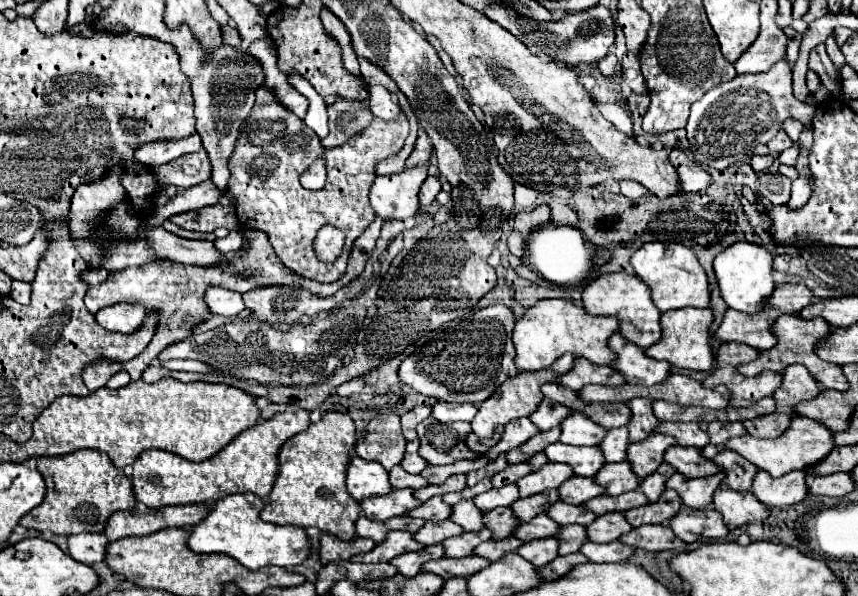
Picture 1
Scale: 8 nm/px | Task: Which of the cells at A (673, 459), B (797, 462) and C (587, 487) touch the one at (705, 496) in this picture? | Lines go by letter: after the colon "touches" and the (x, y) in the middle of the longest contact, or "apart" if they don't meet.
A: touches (697, 477)
B: apart
C: apart

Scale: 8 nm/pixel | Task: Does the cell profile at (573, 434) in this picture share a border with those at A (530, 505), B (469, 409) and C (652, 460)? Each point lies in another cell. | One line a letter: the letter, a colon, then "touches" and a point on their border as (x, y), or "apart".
A: apart
B: apart
C: apart

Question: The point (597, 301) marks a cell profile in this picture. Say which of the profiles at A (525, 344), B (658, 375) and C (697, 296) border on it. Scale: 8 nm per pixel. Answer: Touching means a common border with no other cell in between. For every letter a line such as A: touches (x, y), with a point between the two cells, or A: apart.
A: touches (602, 315)
B: touches (630, 340)
C: touches (650, 292)

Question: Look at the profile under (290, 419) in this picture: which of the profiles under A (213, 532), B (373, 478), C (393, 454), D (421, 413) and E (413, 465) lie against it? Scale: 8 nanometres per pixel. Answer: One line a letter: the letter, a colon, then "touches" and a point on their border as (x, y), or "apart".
A: touches (238, 493)
B: apart
C: apart
D: apart
E: apart

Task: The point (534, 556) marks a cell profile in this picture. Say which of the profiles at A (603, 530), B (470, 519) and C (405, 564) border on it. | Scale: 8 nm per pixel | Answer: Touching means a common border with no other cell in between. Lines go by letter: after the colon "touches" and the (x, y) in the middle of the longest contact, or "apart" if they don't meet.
A: apart
B: apart
C: apart

